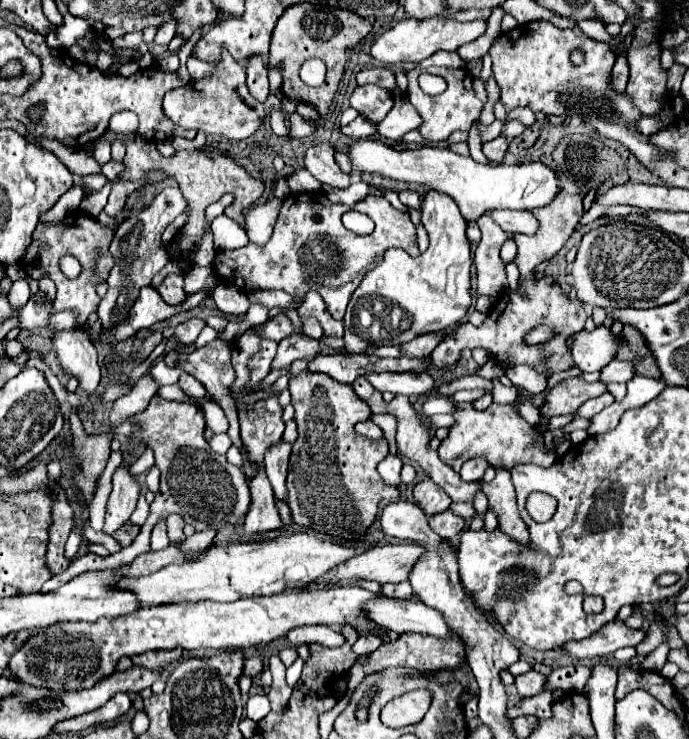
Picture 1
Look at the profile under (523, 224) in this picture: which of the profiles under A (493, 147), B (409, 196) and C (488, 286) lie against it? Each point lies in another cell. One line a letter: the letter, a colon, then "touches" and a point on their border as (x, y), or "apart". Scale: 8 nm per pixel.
A: apart
B: apart
C: touches (496, 222)

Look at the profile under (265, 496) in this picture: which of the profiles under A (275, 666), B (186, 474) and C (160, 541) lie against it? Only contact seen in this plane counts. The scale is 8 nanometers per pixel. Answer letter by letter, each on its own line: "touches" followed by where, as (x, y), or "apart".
A: apart
B: touches (250, 498)
C: apart

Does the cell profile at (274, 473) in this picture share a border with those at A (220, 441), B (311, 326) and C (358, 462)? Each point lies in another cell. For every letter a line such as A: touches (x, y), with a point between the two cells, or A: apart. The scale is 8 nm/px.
A: apart
B: apart
C: touches (287, 471)

